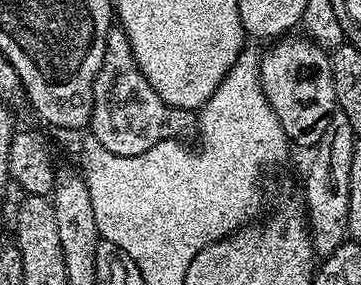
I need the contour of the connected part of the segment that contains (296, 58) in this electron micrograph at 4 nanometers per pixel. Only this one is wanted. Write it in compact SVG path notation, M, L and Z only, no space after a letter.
M288 34L268 48L271 49L264 51L259 61L259 81L265 98L273 114L277 114L288 141L294 147L296 144L299 148L314 149L337 111L330 55L303 34Z

